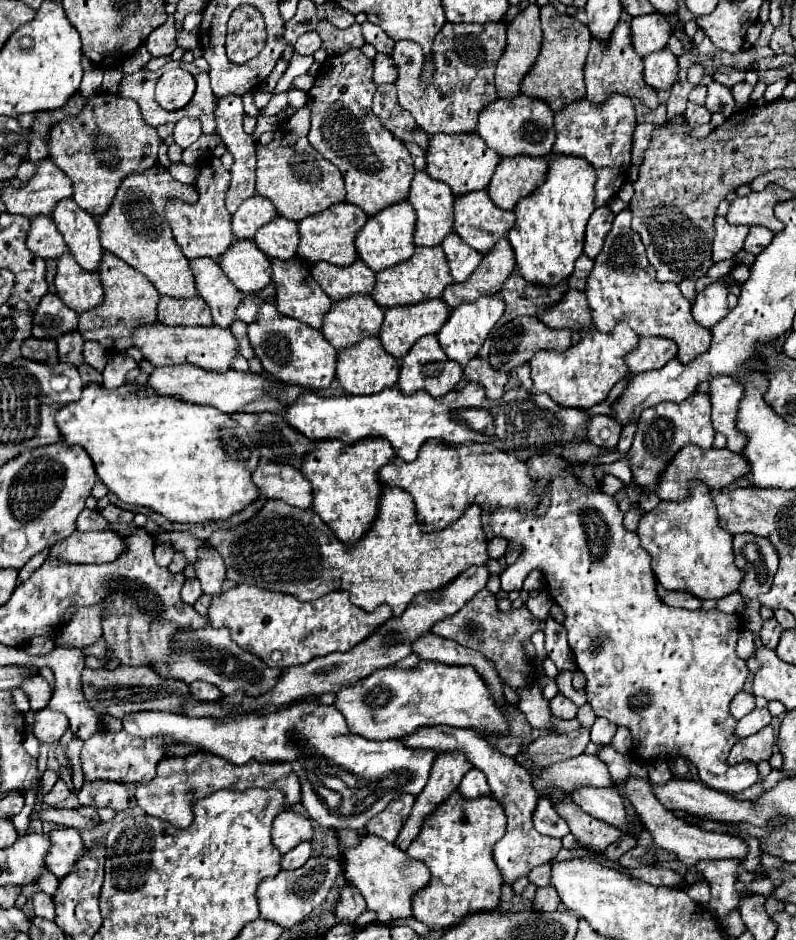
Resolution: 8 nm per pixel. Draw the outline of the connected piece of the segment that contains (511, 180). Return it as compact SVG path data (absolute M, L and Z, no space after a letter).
M547 157L501 159L487 193L497 207L513 211L517 199L529 195L533 187L541 185L541 179L545 179L545 167L549 167Z

